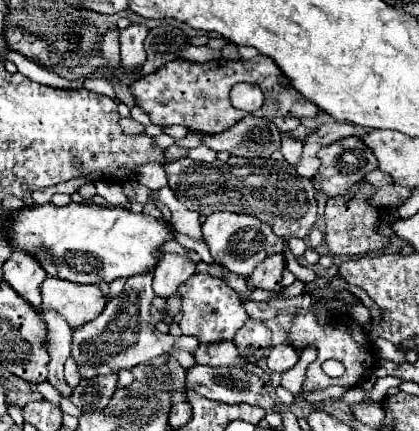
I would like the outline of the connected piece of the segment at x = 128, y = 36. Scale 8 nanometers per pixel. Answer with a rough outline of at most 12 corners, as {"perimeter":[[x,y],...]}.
{"perimeter":[[130,24],[120,30],[122,66],[140,68],[147,58],[142,42],[148,28]]}

